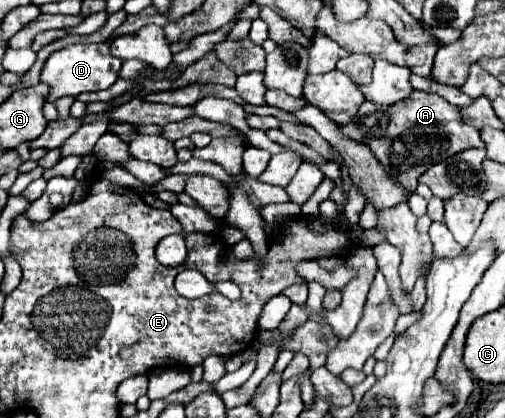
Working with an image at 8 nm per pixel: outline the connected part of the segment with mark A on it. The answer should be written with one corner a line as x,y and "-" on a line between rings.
412,91
412,95
390,107
378,107
368,99
360,105
356,117
362,125
370,127
366,145
374,151
382,167
394,175
408,191
414,191
418,177
426,173
434,163
448,159
468,147
484,147
478,129
466,125
458,113
458,107
450,105
446,99
426,91

